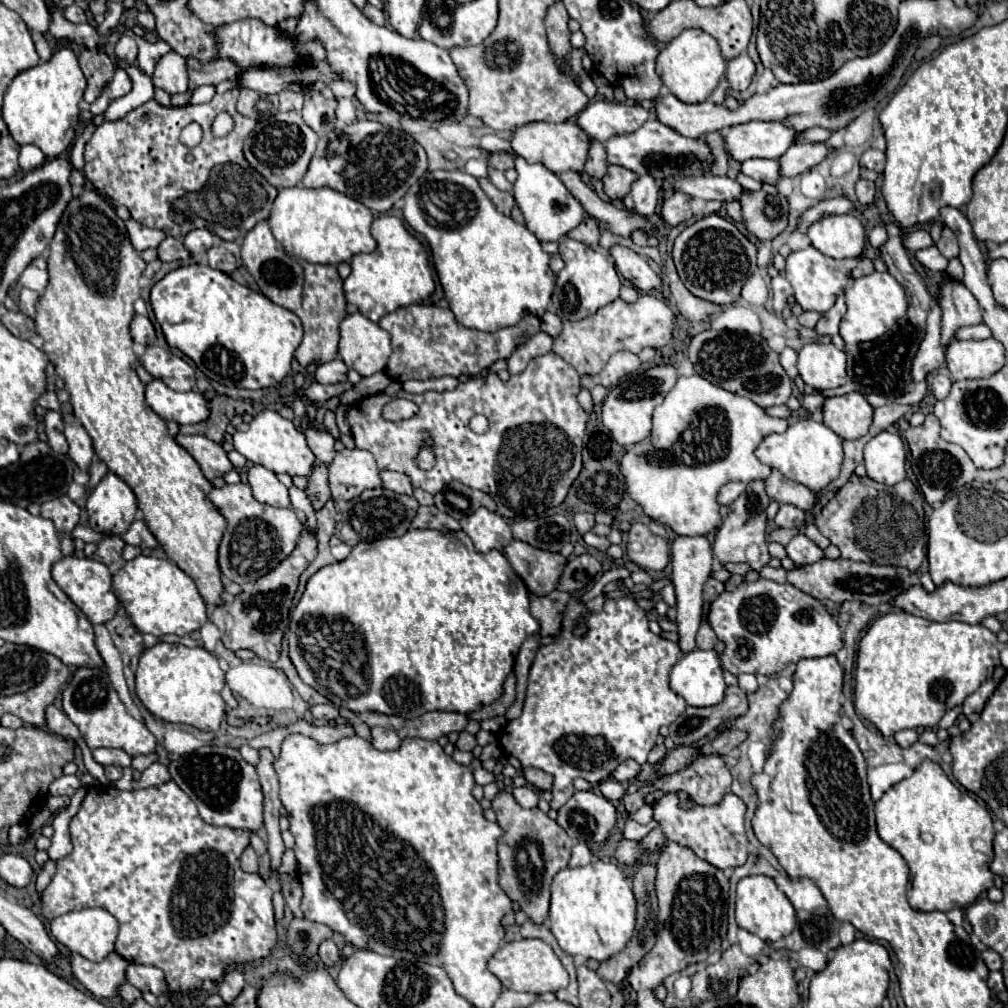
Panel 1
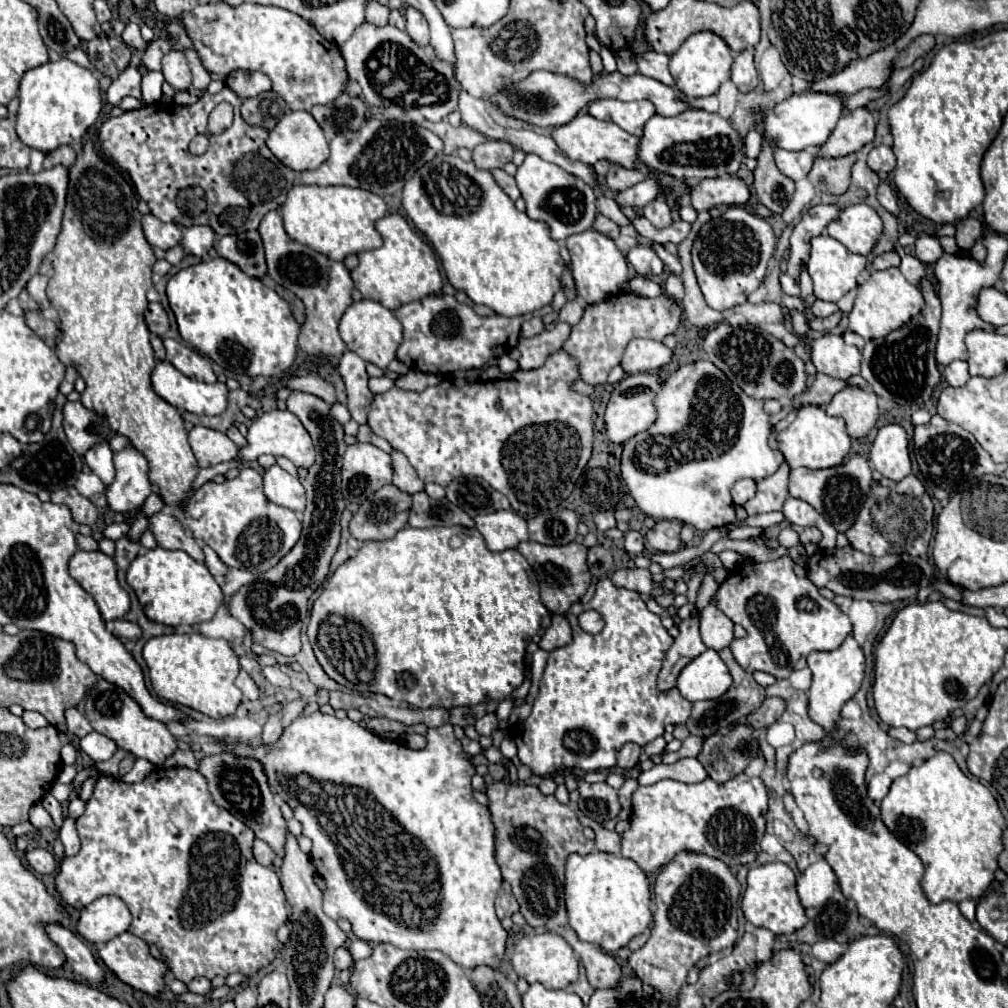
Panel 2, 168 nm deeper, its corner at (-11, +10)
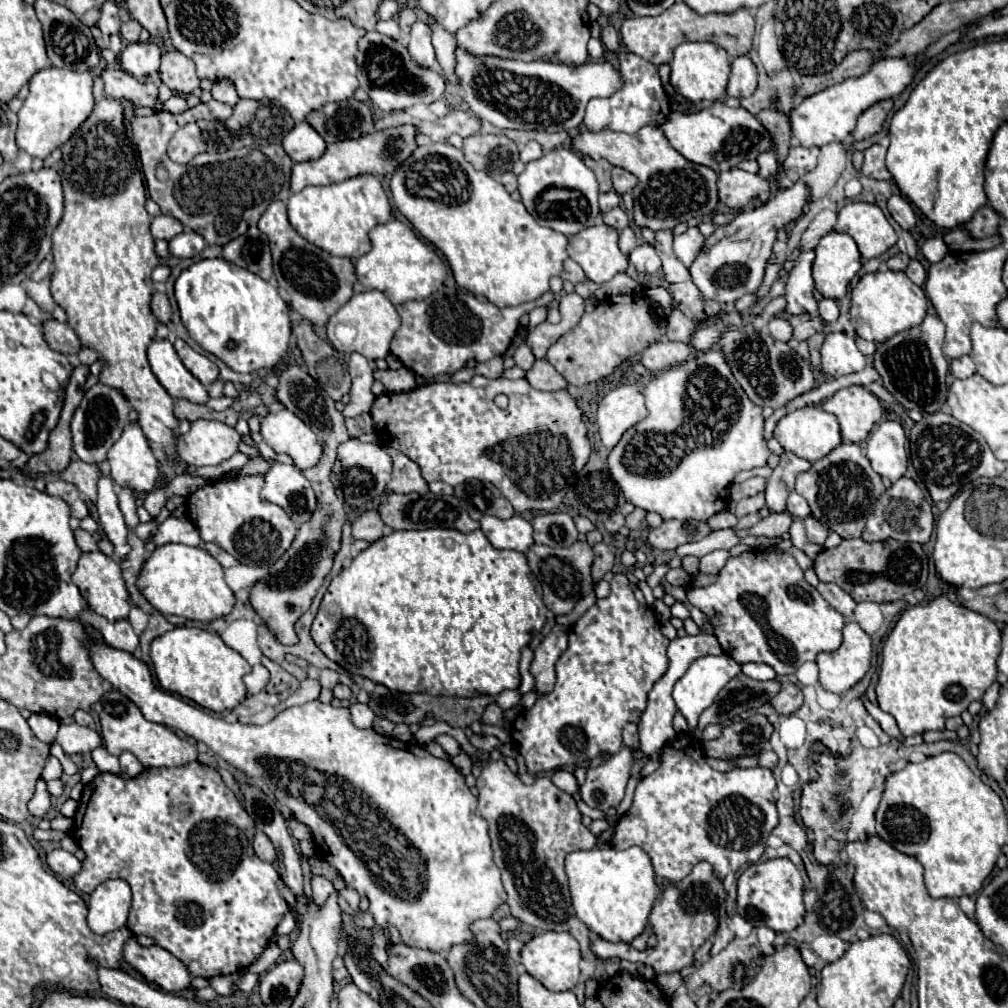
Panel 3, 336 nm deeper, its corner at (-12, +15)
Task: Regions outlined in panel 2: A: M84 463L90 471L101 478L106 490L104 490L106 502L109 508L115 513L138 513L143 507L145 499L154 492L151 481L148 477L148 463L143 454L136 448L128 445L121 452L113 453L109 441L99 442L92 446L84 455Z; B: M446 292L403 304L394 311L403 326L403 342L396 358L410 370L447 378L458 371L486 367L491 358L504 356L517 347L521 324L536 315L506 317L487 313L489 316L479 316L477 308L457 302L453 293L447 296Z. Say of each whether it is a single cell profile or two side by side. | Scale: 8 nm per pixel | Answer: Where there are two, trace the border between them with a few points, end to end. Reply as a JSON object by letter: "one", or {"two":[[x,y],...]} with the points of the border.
{"A":{"two":[[114,453],[111,459],[114,475],[113,479],[106,486]]},"B":"one"}

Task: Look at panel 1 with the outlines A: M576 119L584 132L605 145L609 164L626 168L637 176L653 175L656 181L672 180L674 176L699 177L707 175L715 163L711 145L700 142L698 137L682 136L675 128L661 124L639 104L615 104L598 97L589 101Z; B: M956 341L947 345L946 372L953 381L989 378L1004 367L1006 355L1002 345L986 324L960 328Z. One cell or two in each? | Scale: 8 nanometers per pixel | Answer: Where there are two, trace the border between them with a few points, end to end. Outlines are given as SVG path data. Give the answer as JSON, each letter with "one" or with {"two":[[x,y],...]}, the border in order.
{"A":{"two":[[651,115],[630,134],[614,135],[605,144]]},"B":{"two":[[992,337],[974,339],[957,339]]}}

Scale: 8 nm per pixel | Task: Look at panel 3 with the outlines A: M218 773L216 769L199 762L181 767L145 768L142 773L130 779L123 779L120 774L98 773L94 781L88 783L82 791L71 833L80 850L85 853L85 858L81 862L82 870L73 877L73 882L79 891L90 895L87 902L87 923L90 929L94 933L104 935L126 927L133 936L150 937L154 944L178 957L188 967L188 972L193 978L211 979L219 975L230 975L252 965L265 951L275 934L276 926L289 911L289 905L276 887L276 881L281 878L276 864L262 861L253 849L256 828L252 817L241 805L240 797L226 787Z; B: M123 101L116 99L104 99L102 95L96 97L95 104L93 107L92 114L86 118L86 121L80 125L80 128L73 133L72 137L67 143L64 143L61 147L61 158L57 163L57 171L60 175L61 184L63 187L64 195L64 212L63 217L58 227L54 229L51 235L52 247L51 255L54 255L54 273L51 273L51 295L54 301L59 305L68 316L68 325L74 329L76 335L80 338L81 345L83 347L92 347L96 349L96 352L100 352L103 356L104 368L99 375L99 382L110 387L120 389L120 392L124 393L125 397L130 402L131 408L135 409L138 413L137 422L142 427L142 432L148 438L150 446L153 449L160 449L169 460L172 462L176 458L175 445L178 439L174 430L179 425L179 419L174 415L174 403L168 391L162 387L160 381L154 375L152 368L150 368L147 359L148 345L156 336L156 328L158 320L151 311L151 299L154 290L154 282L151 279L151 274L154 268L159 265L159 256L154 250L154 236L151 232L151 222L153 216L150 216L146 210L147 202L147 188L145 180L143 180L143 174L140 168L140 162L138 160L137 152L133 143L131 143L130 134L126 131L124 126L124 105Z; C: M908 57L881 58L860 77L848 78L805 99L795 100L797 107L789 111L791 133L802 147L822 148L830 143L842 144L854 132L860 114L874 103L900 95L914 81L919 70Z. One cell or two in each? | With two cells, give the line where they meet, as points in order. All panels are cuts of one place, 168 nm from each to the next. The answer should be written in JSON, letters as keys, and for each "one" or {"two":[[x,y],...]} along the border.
{"A":{"two":[[89,894],[107,878],[122,878],[129,885],[131,893],[126,926]]},"B":"one","C":"one"}

